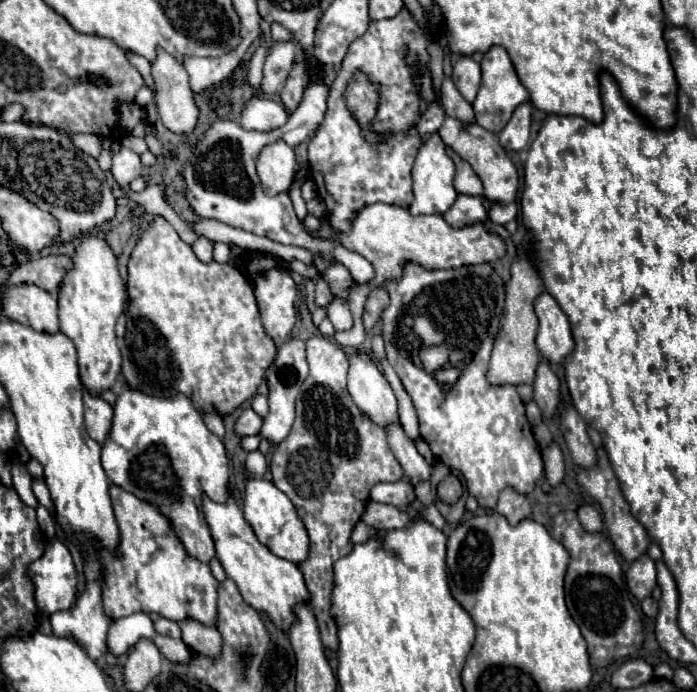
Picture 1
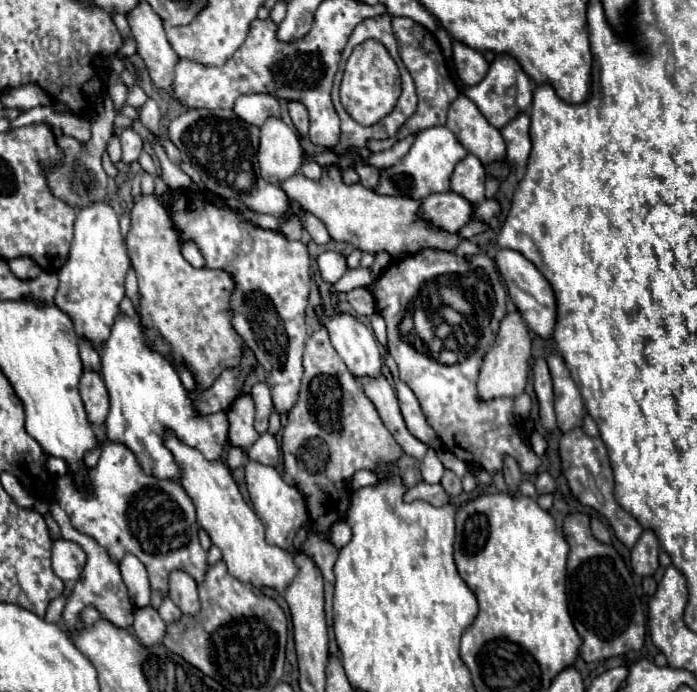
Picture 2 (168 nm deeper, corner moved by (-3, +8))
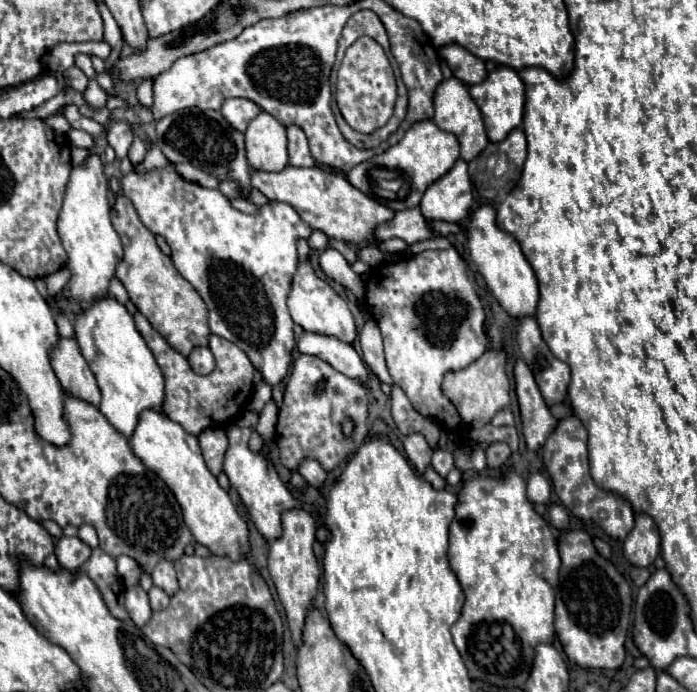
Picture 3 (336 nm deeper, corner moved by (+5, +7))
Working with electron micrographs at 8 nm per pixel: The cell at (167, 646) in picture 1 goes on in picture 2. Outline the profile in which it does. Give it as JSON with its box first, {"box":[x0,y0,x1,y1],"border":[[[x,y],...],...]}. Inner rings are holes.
{"box":[121,554,151,608],"border":[[[127,554],[121,564],[121,576],[123,576],[123,582],[129,590],[129,598],[131,598],[131,604],[135,608],[143,608],[143,604],[149,604],[149,596],[151,596],[151,588],[149,588],[149,580],[147,580],[147,572],[145,572],[145,566],[133,556],[133,554]]]}

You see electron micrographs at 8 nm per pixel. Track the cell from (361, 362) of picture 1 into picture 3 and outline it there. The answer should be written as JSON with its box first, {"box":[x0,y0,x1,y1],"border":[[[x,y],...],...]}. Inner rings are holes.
{"box":[287,239,357,343],"border":[[[301,239],[297,243],[297,249],[299,249],[299,265],[297,265],[297,271],[293,275],[291,291],[287,297],[287,307],[289,307],[293,321],[297,325],[301,325],[305,331],[315,331],[321,335],[333,335],[345,343],[353,343],[357,337],[357,327],[355,327],[353,315],[347,307],[347,301],[325,279],[321,279],[315,273],[313,265],[309,263],[309,251],[311,249],[309,249],[305,239]]]}

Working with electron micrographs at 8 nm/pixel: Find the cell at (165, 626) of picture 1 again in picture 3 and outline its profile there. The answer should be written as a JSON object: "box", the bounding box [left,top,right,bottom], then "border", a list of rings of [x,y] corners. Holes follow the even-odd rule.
{"box":[149,587,169,611],"border":[[[151,587],[149,589],[149,603],[151,603],[151,609],[153,611],[159,611],[159,609],[165,609],[167,605],[169,605],[169,595],[163,591],[163,589],[159,589],[159,587]]]}

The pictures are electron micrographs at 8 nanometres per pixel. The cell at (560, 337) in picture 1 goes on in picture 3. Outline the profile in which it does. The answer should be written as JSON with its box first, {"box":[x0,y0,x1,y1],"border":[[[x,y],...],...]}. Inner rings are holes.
{"box":[467,205,539,319],"border":[[[481,205],[477,211],[471,213],[471,219],[467,225],[467,245],[469,245],[471,261],[477,265],[477,271],[483,275],[487,287],[511,317],[519,319],[525,315],[535,315],[535,307],[539,301],[535,273],[527,263],[515,237],[511,237],[511,233],[501,231],[497,227],[495,215],[497,215],[497,209],[493,205]]]}

